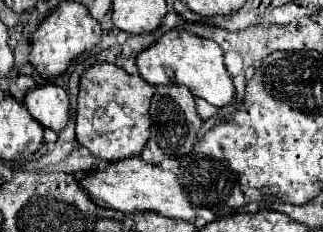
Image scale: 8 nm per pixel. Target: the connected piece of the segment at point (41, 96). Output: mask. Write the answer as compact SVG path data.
M52 83L36 85L34 89L28 89L24 97L24 105L40 125L50 127L54 131L66 127L70 115L70 103L64 87Z

